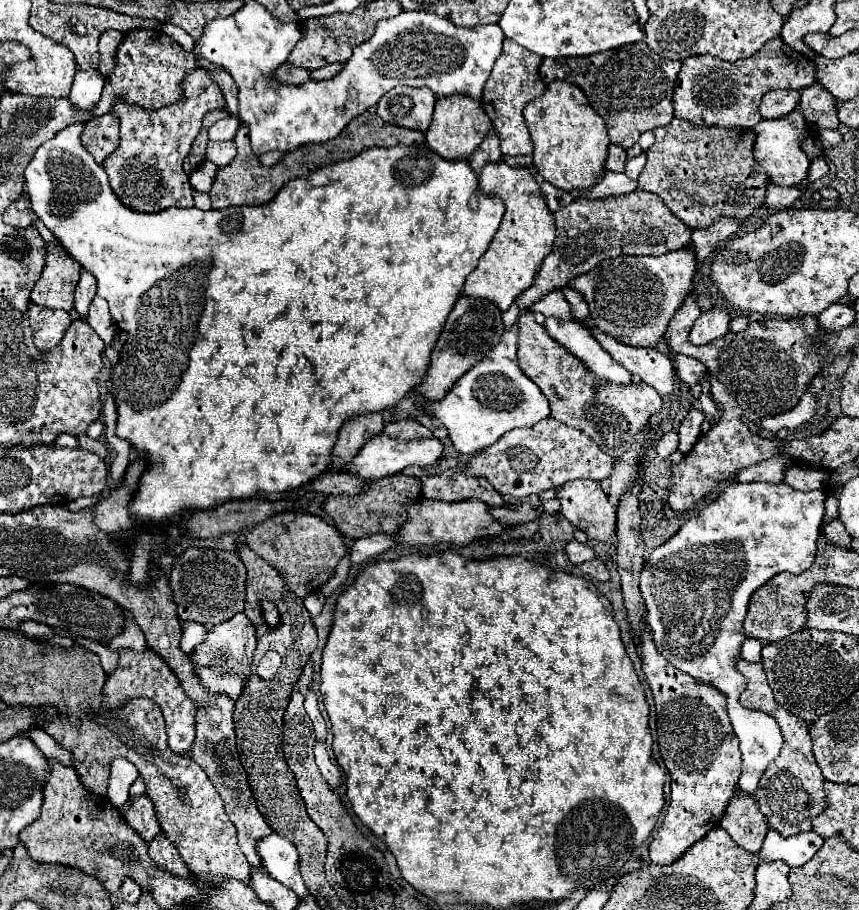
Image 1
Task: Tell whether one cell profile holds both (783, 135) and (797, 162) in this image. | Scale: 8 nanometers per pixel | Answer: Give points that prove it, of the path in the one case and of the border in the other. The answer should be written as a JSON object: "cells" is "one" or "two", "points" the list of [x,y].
{"cells":"one","points":[[782,151]]}

